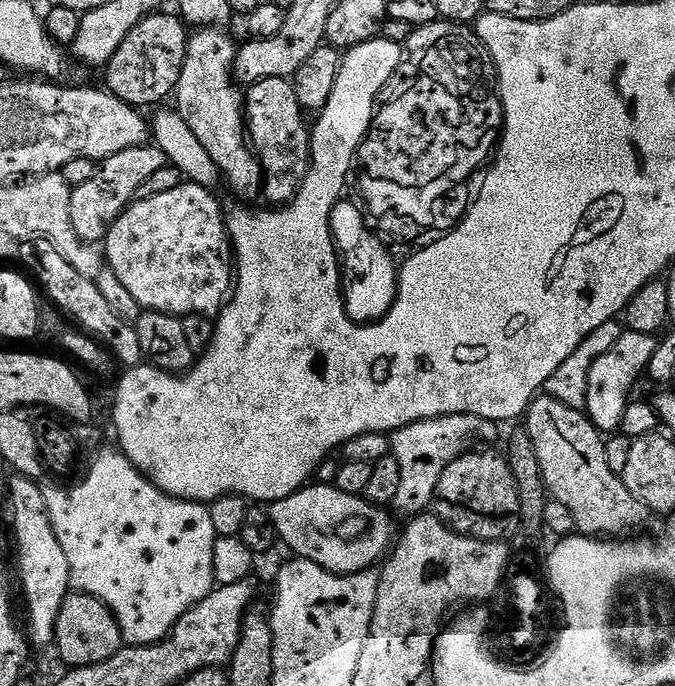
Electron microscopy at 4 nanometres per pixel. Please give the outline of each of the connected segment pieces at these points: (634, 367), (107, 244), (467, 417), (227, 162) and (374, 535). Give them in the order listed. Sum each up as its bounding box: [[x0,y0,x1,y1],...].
[[584,331,657,434],[102,182,234,318],[390,414,499,518],[174,27,264,202],[268,484,394,575]]

